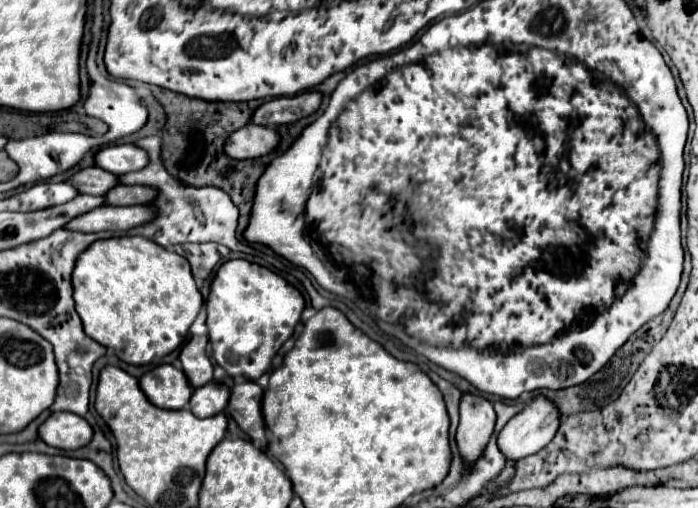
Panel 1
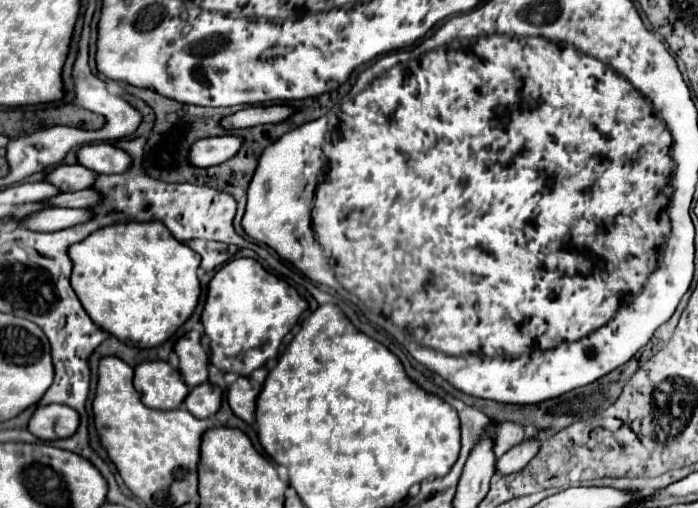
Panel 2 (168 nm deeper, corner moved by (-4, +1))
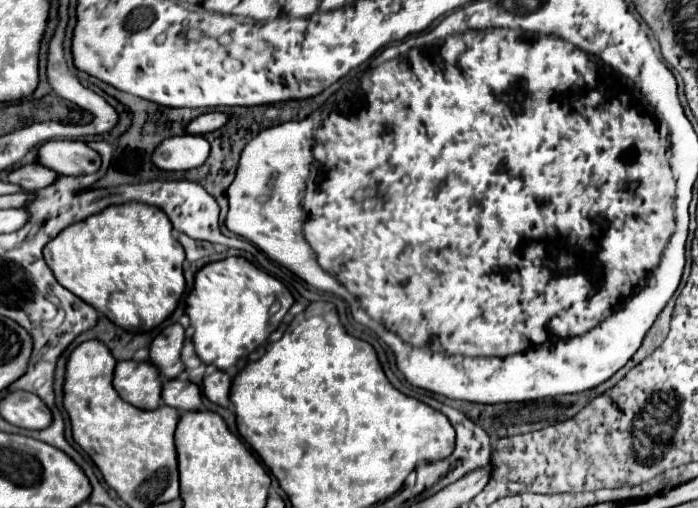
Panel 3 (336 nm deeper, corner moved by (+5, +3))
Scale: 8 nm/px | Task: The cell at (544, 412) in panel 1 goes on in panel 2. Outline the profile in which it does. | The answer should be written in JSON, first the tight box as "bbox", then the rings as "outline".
{"bbox":[496,440,540,476],"outline":[[[524,440],[522,446],[516,446],[514,450],[508,450],[502,458],[496,460],[496,474],[500,476],[508,476],[508,474],[514,474],[518,470],[522,470],[530,458],[536,454],[540,442],[538,440]]]}

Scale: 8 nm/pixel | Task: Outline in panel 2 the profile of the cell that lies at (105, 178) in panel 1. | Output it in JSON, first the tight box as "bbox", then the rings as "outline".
{"bbox":[46,166,96,192],"outline":[[[56,166],[48,176],[46,182],[50,182],[52,186],[56,186],[62,192],[76,192],[76,190],[84,190],[90,188],[94,182],[96,174],[82,168],[82,166]]]}

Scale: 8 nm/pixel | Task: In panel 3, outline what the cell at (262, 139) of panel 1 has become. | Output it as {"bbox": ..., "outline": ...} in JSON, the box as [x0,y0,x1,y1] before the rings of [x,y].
{"bbox":[153,134,209,170],"outline":[[[183,134],[163,140],[153,152],[153,164],[161,170],[193,170],[209,158],[209,142],[199,134]]]}

